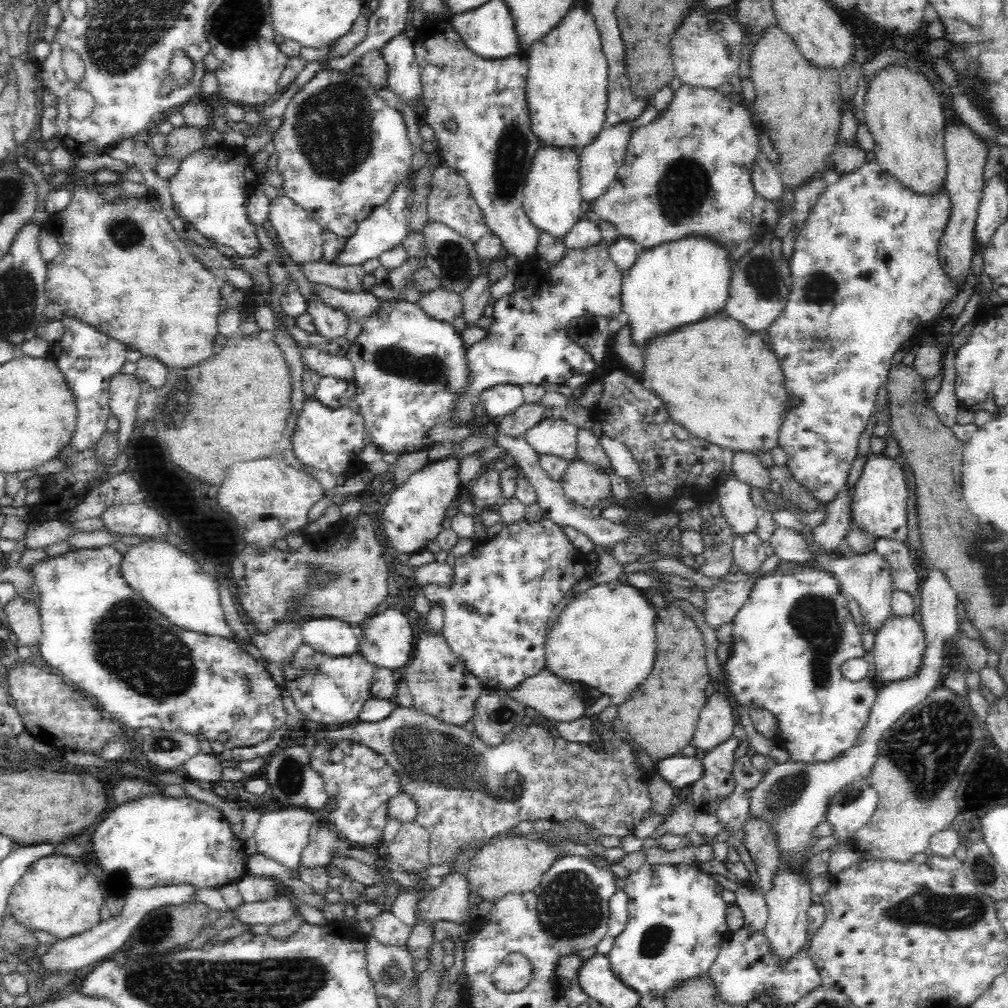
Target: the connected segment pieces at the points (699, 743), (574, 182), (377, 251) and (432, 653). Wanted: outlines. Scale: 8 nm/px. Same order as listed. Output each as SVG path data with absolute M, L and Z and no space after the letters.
M714 689L700 711L698 728L690 746L708 752L732 735L736 717L736 707L730 704L730 697Z
M540 147L533 158L523 190L523 209L530 222L541 232L561 240L580 222L583 198L579 193L579 156L573 149Z
M407 179L394 190L392 196L382 206L378 206L368 217L358 223L354 234L347 238L346 246L344 246L344 250L342 250L342 254L336 264L344 266L362 265L367 260L377 258L380 254L384 254L386 250L392 250L394 246L398 246L409 233L407 229L407 218L409 214L406 200L410 196L410 185L408 185Z
M423 625L422 627L422 633L415 642L412 662L406 665L406 674L403 675L404 680L406 680L406 686L408 686L408 690L412 695L413 706L416 710L437 718L441 722L463 727L466 722L472 720L474 716L474 704L480 698L484 686L480 682L480 679L470 674L466 666L450 652L450 647L441 637L441 634L430 636L426 626Z

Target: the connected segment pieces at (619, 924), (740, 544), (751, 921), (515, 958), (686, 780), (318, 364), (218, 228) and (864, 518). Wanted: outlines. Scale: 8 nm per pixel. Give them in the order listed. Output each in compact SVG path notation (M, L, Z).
M618 889L609 900L609 921L605 938L596 946L596 953L608 957L615 938L624 930L629 918L628 895L624 889Z
M756 533L734 538L731 544L734 564L742 573L752 574L756 572L768 558L764 553L766 543L760 540Z
M741 884L736 890L735 896L735 904L742 911L745 920L743 928L748 932L760 932L760 930L763 930L769 915L765 896Z
M518 953L508 954L496 967L493 983L507 993L518 992L528 986L532 978L532 963Z
M680 754L658 762L655 765L655 772L660 773L664 779L672 783L676 790L680 790L684 786L690 787L696 780L704 776L704 765L700 758Z
M315 347L303 348L301 351L301 359L304 366L310 366L320 376L331 376L346 382L354 381L354 364L347 356L340 356L340 354L332 356L332 354L327 353L325 350Z
M210 142L208 148L190 153L180 164L176 176L168 180L172 202L176 214L191 223L200 234L207 239L232 248L239 258L252 258L261 251L256 237L256 226L248 217L246 200L249 192L259 185L258 172L252 168L253 157L248 155L244 147L225 146L222 142Z
M870 453L854 488L854 504L852 504L852 522L856 530L862 530L864 534L872 536L875 541L880 538L905 542L908 538L908 486L902 472L902 466L895 458L887 458L884 455Z

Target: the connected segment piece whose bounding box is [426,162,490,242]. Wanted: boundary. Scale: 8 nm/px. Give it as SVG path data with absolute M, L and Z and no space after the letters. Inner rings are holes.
M443 162L434 167L429 178L429 191L426 200L429 222L447 224L460 236L466 237L472 242L476 242L481 236L490 232L466 179Z

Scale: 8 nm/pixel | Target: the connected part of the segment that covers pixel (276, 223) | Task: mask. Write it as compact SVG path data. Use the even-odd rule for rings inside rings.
M278 194L270 202L269 218L276 235L294 264L320 261L323 255L321 226L304 207L290 197Z

